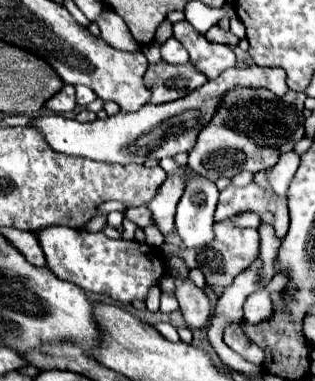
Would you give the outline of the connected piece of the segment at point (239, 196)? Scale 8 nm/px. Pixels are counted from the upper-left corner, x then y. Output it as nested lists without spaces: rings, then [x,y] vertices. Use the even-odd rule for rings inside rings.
[[[255,183],[247,187],[229,185],[227,189],[223,189],[215,211],[215,221],[225,221],[227,217],[233,217],[243,211],[257,213],[261,217],[261,223],[271,225],[279,239],[285,237],[289,229],[289,209],[285,197],[281,197],[281,225],[277,225],[279,195],[275,195],[271,189],[263,189]]]

